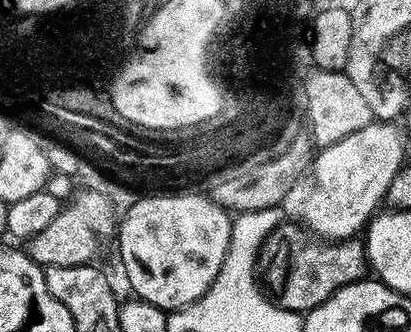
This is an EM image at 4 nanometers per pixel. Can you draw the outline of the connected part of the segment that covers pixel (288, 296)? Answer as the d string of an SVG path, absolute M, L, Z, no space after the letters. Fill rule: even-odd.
M280 222L271 231L271 246L277 246L279 260L275 268L265 270L265 276L269 278L269 288L262 288L261 291L281 310L306 314L321 306L321 302L325 302L333 294L337 294L337 290L364 279L368 275L369 265L367 249L362 239L320 242L308 235L298 223L295 224Z

